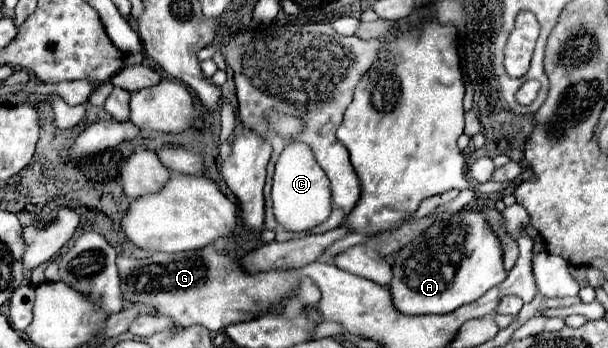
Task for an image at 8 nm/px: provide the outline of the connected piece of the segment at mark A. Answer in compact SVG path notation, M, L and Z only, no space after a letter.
M462 209L458 213L448 215L442 221L434 221L424 233L420 233L400 253L394 255L392 283L388 285L392 305L398 313L404 315L440 315L450 313L462 305L468 305L508 277L502 255L504 251L496 241L496 233L492 233L486 217L480 211Z

